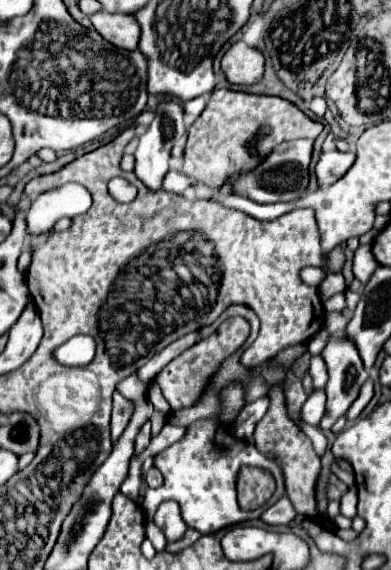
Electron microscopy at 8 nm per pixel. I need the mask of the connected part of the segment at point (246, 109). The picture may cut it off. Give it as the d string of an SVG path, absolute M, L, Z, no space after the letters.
M214 89L206 109L190 127L184 151L183 173L214 189L220 189L228 175L258 165L278 143L302 137L316 139L320 131L322 123L308 119L286 99Z

